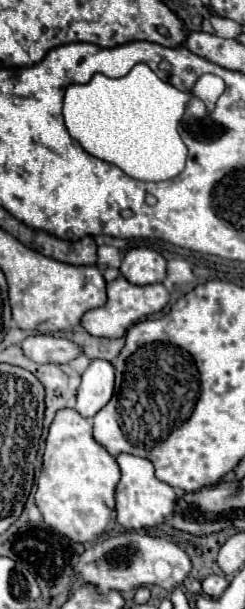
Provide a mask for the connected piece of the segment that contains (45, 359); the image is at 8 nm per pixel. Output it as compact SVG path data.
M30 335L22 341L20 347L24 355L36 363L68 363L82 355L76 343L52 335Z

